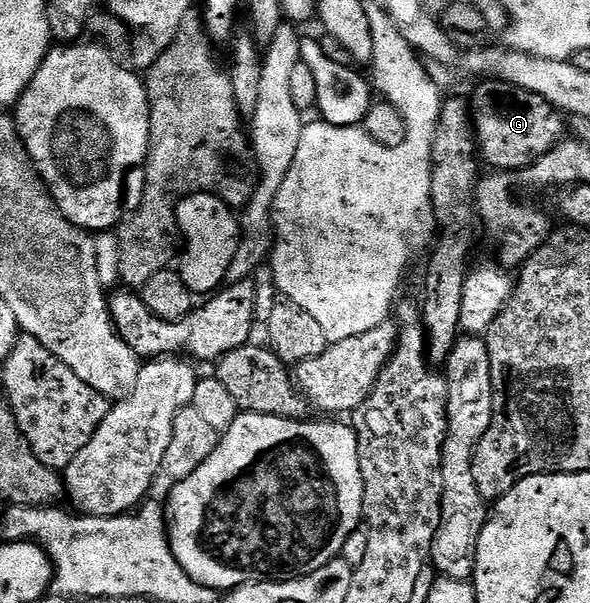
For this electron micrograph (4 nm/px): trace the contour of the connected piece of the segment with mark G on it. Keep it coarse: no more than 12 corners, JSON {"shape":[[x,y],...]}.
{"shape":[[511,82],[472,97],[484,162],[521,172],[567,137],[563,111]]}

